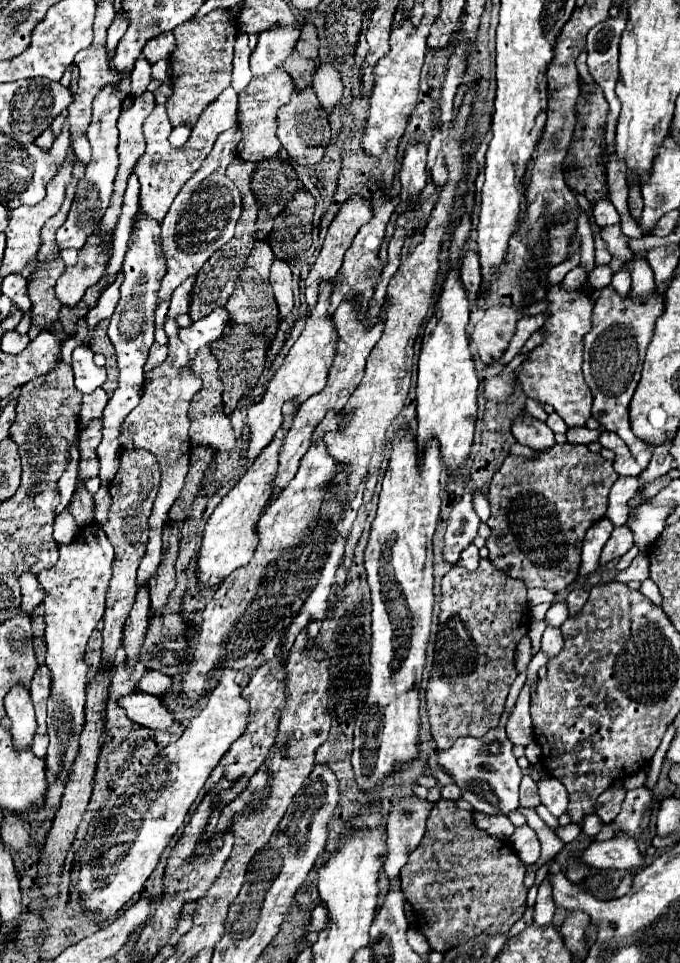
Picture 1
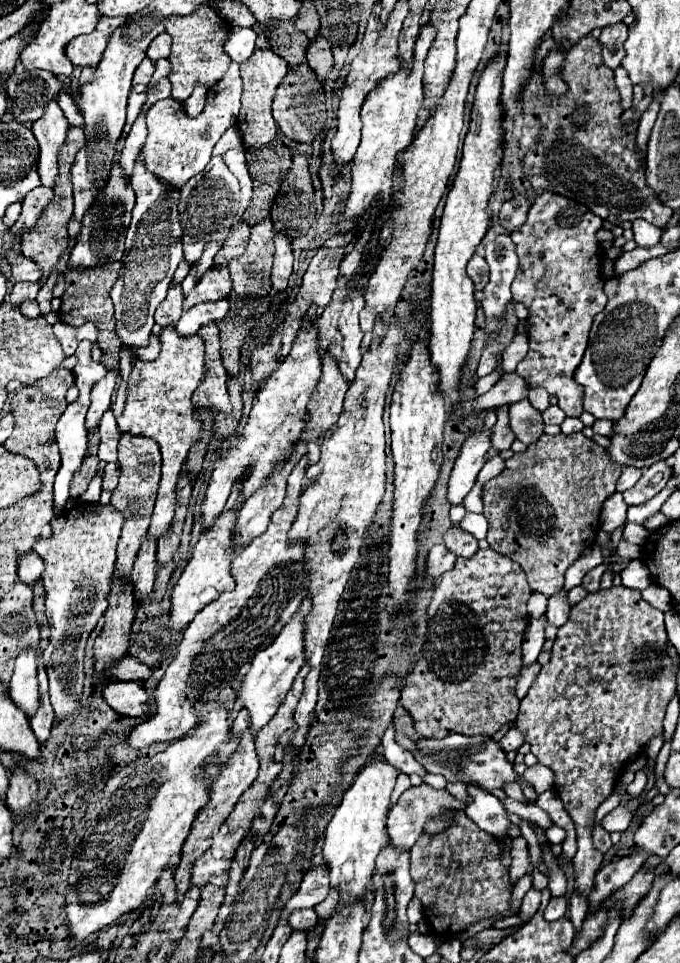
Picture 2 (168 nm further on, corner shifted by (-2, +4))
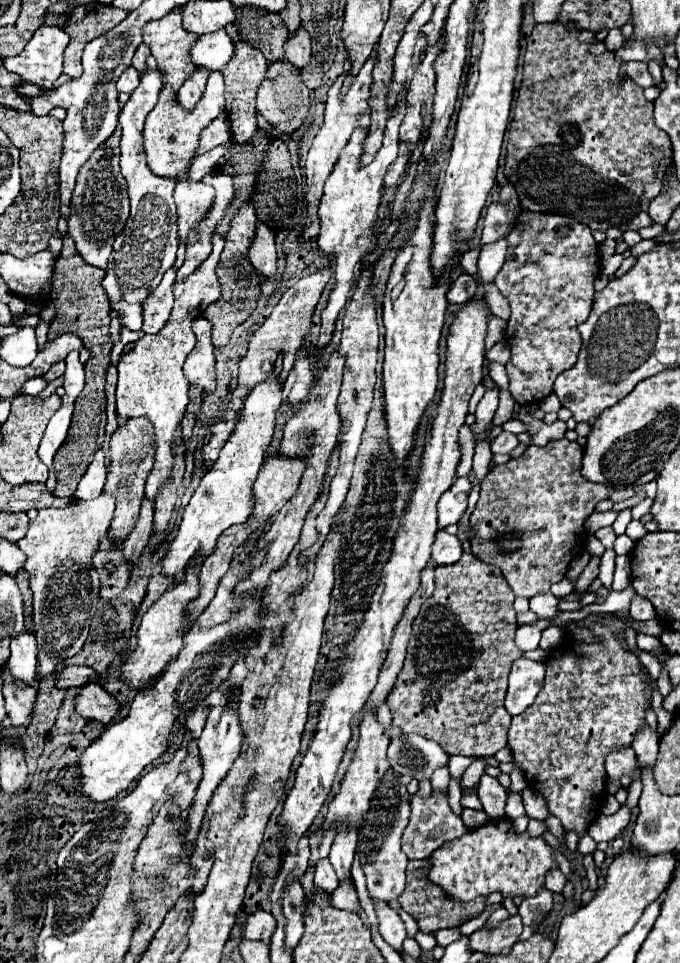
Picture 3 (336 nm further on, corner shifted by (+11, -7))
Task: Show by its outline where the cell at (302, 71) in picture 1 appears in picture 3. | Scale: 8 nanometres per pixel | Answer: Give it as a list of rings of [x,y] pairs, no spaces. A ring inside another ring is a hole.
[[[236,8],[236,16],[240,16],[240,20],[236,22],[236,28],[238,28],[238,34],[242,40],[246,40],[254,48],[258,48],[266,56],[268,62],[284,60],[284,48],[282,46],[288,40],[290,32],[286,30],[278,12],[260,12],[260,8]]]

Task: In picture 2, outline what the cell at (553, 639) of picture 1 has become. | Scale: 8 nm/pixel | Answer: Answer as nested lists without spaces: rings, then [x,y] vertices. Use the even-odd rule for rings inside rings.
[[[561,591],[561,593],[555,593],[549,597],[545,615],[555,627],[561,627],[561,625],[565,625],[567,617],[569,617],[569,609],[571,609],[571,605],[567,603],[567,591]]]

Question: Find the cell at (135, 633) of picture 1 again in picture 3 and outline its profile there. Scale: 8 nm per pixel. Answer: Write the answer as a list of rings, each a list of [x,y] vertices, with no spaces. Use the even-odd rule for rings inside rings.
[[[144,498],[136,528],[132,528],[132,532],[128,534],[128,540],[124,540],[124,556],[126,556],[128,564],[132,564],[132,566],[138,564],[138,558],[152,534],[152,522],[154,522],[152,518],[154,518],[154,500]]]

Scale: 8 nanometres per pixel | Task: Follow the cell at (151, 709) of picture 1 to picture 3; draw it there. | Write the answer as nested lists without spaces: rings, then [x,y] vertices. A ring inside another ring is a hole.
[[[88,682],[80,688],[80,694],[76,696],[76,712],[82,718],[98,720],[102,724],[110,724],[112,718],[118,712],[118,702],[114,696],[110,696],[98,682]]]

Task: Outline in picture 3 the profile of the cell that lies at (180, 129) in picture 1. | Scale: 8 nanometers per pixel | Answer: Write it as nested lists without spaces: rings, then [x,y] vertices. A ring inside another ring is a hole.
[[[196,68],[196,72],[192,72],[192,76],[188,76],[188,80],[184,80],[184,84],[180,86],[180,90],[178,90],[178,102],[186,110],[194,108],[196,102],[202,98],[208,76],[210,76],[210,72],[206,68]]]

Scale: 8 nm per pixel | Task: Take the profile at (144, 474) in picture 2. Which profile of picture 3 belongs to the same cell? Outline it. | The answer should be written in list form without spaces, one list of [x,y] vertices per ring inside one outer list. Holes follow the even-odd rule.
[[[144,418],[126,420],[116,428],[116,432],[110,438],[110,466],[108,466],[108,480],[104,484],[104,492],[116,498],[116,512],[112,520],[110,534],[120,544],[126,534],[134,528],[138,514],[140,514],[140,502],[144,498],[144,484],[148,478],[148,472],[154,464],[154,448],[152,448],[152,424]]]

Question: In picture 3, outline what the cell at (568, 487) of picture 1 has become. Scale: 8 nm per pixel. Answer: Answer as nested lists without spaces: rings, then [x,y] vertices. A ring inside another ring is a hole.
[[[568,438],[550,442],[548,446],[528,446],[520,458],[512,458],[506,464],[496,466],[482,480],[480,500],[470,514],[470,544],[472,554],[482,562],[496,564],[516,596],[534,596],[550,590],[554,582],[560,582],[572,562],[574,554],[586,542],[584,522],[594,512],[594,506],[608,498],[608,486],[584,480],[580,474],[582,448]]]

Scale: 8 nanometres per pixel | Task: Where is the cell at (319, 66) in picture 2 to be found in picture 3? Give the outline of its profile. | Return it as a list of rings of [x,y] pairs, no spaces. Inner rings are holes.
[[[298,28],[288,38],[290,40],[286,40],[284,44],[286,60],[292,62],[296,68],[304,68],[304,64],[308,64],[310,60],[310,34],[304,28]]]

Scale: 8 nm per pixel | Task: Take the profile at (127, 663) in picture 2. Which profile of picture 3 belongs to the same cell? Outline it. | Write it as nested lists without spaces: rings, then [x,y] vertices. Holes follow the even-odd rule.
[[[66,666],[56,676],[56,688],[80,688],[92,680],[98,680],[98,676],[92,668],[88,668],[88,666]]]

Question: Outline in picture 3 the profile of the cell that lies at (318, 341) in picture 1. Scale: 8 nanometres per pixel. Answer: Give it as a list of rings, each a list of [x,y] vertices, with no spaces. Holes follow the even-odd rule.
[[[270,376],[260,382],[244,402],[240,412],[240,420],[236,422],[230,438],[220,450],[218,460],[214,466],[204,474],[198,490],[190,498],[188,506],[184,508],[182,522],[174,540],[168,546],[166,556],[162,558],[162,574],[170,580],[170,584],[178,584],[184,578],[184,570],[192,564],[194,558],[206,558],[214,552],[218,536],[234,524],[244,524],[248,520],[254,496],[252,484],[258,476],[260,466],[264,464],[264,452],[274,434],[276,412],[282,404],[282,386],[278,384],[278,376]]]

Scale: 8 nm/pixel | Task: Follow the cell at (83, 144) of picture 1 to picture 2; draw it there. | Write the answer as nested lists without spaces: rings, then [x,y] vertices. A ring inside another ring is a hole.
[[[61,93],[59,97],[59,107],[63,109],[65,113],[65,119],[69,121],[69,125],[77,125],[77,127],[83,127],[83,117],[81,117],[81,111],[77,109],[75,101],[67,95],[67,93]]]

